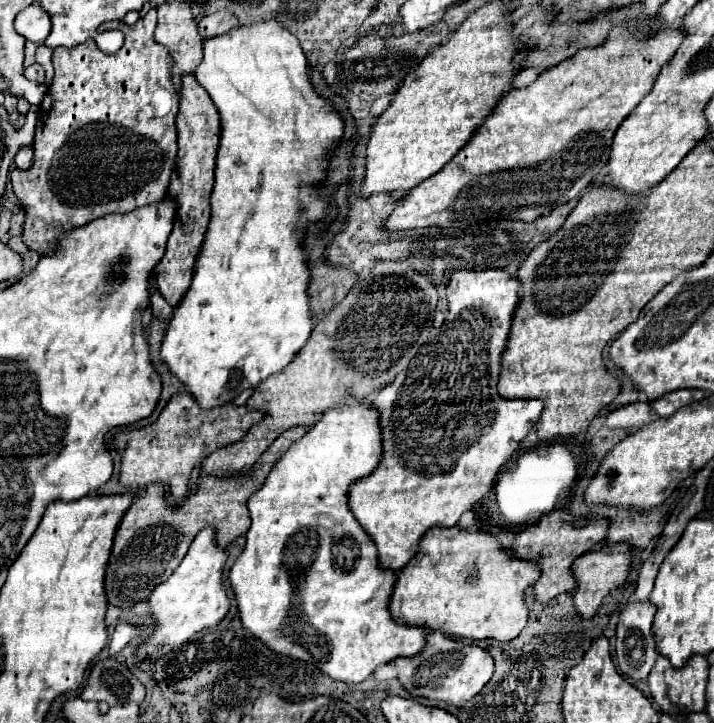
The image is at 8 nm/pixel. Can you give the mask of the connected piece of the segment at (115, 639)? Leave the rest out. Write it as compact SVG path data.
M118 624L116 626L116 630L114 630L114 634L112 634L112 638L110 638L110 644L108 644L108 654L110 656L116 656L134 636L138 636L140 634L140 630L136 630L134 626L130 626L130 624Z

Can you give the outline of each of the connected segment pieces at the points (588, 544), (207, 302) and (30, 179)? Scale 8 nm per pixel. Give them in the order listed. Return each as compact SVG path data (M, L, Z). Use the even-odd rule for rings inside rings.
M554 510L546 516L540 518L540 522L530 524L528 528L524 528L522 532L516 534L514 538L514 546L510 550L510 554L514 554L514 558L532 562L540 568L540 578L534 584L534 598L540 604L550 602L552 598L556 598L562 592L572 592L574 590L574 578L570 574L570 566L572 562L582 556L584 552L588 552L594 544L604 542L606 538L606 524L596 520L596 518L572 518L568 512L562 510Z
M274 20L264 22L264 24L256 24L252 28L234 28L226 34L222 34L222 36L206 40L204 42L204 58L202 58L202 64L196 68L194 78L208 92L208 96L212 98L212 102L214 102L214 106L218 108L218 114L220 114L220 148L218 148L216 170L214 170L216 182L214 182L214 190L212 190L212 196L210 196L212 218L210 218L210 226L208 226L208 232L206 232L206 238L204 238L204 244L202 244L202 252L196 260L192 284L190 284L186 296L182 298L182 302L176 306L174 316L170 320L170 326L164 334L160 358L168 366L168 370L194 396L196 404L200 404L202 410L210 410L210 408L228 404L240 392L258 386L260 382L264 382L272 374L282 372L282 368L286 368L292 362L292 358L300 352L300 348L304 346L304 342L308 340L308 336L312 332L312 316L310 316L310 310L308 310L308 296L306 296L310 272L308 272L308 266L306 266L306 258L302 254L302 238L304 238L306 226L324 216L326 202L320 200L314 186L318 182L322 182L324 176L326 176L326 166L328 166L326 154L332 152L340 144L344 124L342 124L342 118L336 114L334 106L314 92L314 88L310 84L310 76L308 76L308 62L306 62L306 56L300 48L296 36L292 36L288 30L280 28Z
M154 8L134 26L128 26L124 22L102 24L98 32L124 32L124 46L116 54L104 54L94 40L86 40L84 44L78 44L74 48L60 46L54 50L52 86L48 88L42 104L38 106L34 164L26 172L14 168L10 176L14 194L24 208L24 244L40 256L54 254L58 240L64 236L64 232L72 232L74 228L80 228L106 214L124 214L166 198L178 148L176 114L180 102L170 74L174 60L170 52L164 46L156 44L156 40L152 38L154 26Z

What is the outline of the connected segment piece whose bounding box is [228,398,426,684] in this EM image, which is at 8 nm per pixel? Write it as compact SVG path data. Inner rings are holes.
M354 398L344 400L342 404L330 408L322 420L312 426L304 438L300 442L296 442L270 470L264 486L250 496L248 500L248 510L250 510L250 518L252 524L246 532L246 544L244 550L240 552L240 556L236 558L236 562L232 564L230 572L228 572L228 584L234 592L234 600L238 606L238 616L242 620L242 626L246 630L250 630L252 636L258 636L258 640L262 644L266 644L272 652L278 652L278 656L292 656L296 660L302 662L310 662L314 664L324 676L332 678L332 680L340 680L346 684L360 684L364 682L382 662L392 662L396 658L402 656L416 656L422 648L424 648L424 630L422 628L412 628L412 626L404 626L404 624L394 624L394 620L388 614L388 598L392 594L392 586L394 586L394 574L390 572L382 572L378 568L378 556L376 556L376 546L372 544L370 536L366 536L366 532L362 528L358 528L356 518L352 516L352 512L348 510L348 502L346 502L346 492L348 486L362 478L368 476L380 462L380 454L382 454L382 440L380 440L380 428L378 428L378 414L374 414L374 410L370 408L370 402L358 402Z

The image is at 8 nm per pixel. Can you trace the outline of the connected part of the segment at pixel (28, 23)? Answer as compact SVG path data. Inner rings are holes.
M32 4L16 16L16 32L30 42L42 44L50 32L50 18L38 4Z

